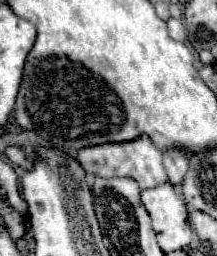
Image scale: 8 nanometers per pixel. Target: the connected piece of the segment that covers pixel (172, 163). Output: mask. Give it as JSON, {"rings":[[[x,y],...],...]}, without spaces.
{"rings":[[[171,150],[171,152],[163,152],[163,162],[165,162],[167,176],[169,176],[169,184],[173,184],[175,188],[181,186],[183,176],[189,166],[189,156],[181,150]]]}

